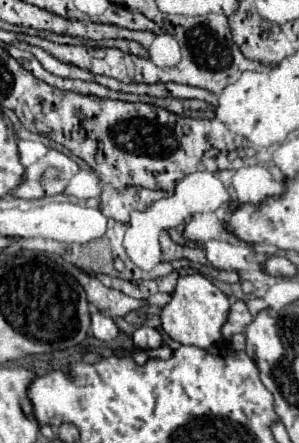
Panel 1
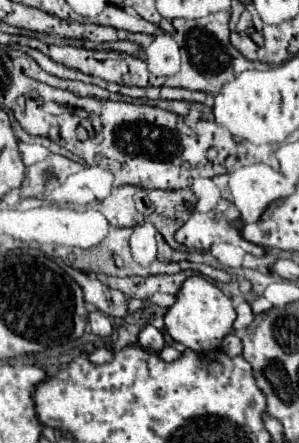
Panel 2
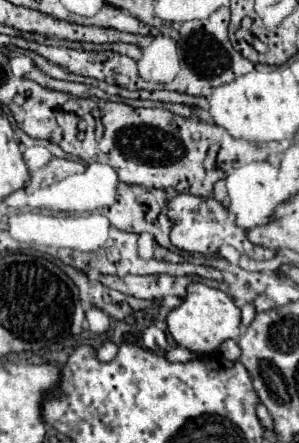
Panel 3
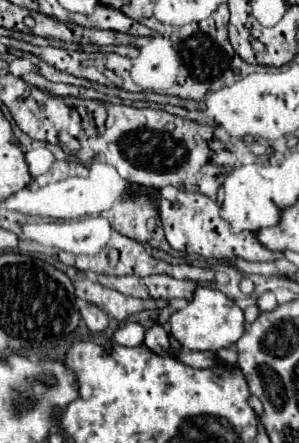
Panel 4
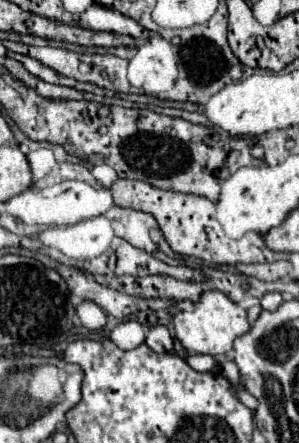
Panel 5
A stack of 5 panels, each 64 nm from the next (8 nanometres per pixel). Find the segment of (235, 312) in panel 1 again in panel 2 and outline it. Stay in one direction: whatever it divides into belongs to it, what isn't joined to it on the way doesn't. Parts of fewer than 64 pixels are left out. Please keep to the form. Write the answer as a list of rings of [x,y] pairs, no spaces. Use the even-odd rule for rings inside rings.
[[[240,302],[240,304],[236,306],[234,330],[238,332],[238,330],[248,328],[248,324],[252,324],[252,320],[254,320],[254,314],[252,314],[252,310],[250,310],[250,304],[248,304],[248,302]]]

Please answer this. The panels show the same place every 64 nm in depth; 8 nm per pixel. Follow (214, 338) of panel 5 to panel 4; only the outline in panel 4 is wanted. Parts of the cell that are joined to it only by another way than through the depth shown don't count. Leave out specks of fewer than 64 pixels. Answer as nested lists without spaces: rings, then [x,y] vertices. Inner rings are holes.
[[[198,286],[188,306],[174,312],[168,322],[172,328],[172,336],[182,344],[182,348],[188,348],[188,350],[216,352],[220,348],[232,346],[244,334],[242,310],[226,294],[208,286]]]

